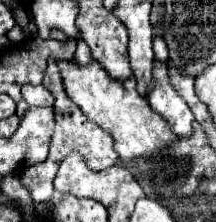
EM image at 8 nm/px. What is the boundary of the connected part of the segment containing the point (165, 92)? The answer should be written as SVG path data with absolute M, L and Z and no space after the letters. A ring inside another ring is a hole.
M154 60L152 72L154 72L154 80L152 80L152 90L148 94L148 102L152 110L156 110L160 116L168 120L176 136L190 136L194 114L178 96L178 92L172 88L168 76L168 64Z

